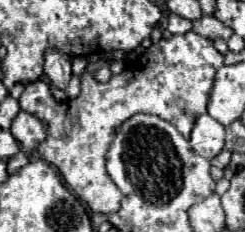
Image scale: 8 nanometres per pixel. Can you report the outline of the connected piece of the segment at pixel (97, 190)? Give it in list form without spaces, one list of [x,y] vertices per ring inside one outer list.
[[[189,31],[152,44],[135,65],[113,75],[107,83],[99,83],[91,73],[83,73],[81,93],[65,103],[63,115],[50,119],[50,86],[41,79],[25,85],[19,107],[47,123],[47,137],[37,147],[37,153],[43,149],[43,161],[59,169],[65,183],[91,211],[109,215],[121,205],[121,193],[105,171],[105,153],[111,145],[111,137],[115,137],[115,129],[135,113],[151,113],[171,121],[179,133],[189,139],[195,119],[207,111],[213,77],[221,65],[223,55],[213,47],[213,41]]]

